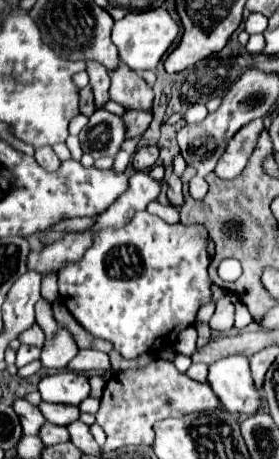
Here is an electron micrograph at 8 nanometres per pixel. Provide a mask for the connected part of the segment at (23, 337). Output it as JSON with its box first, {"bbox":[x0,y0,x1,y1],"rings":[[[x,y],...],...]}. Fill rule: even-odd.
{"bbox":[18,323,44,347],"rings":[[[34,323],[30,329],[22,331],[22,333],[18,335],[18,339],[20,339],[22,343],[26,343],[26,345],[42,347],[42,345],[44,345],[44,331],[42,331],[42,327],[40,327],[38,323]]]}

